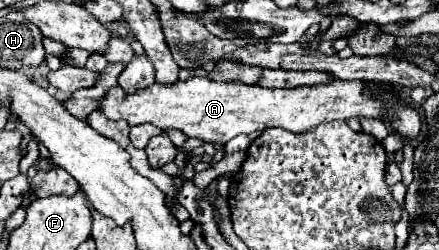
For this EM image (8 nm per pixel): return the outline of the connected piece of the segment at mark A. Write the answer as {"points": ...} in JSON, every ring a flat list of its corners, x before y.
{"points":[[189,78,185,82,175,82,173,86,157,86,157,82,137,94,125,94,119,86,109,90,105,102,101,102,101,112,105,112,111,120,125,118,129,126,137,126,143,122,155,124,161,130,177,128,187,138,201,138,207,142,227,144,231,138,239,134,263,132,267,128,283,128,293,134,305,134,317,128,319,124,335,122,335,120,349,120,349,118,379,118,383,120,389,110,389,100,379,96,365,96,363,94,365,82,363,80,333,80,329,84,313,84,313,86,297,86,297,88,261,88,261,86,247,86,241,82,213,82,209,78]]}

